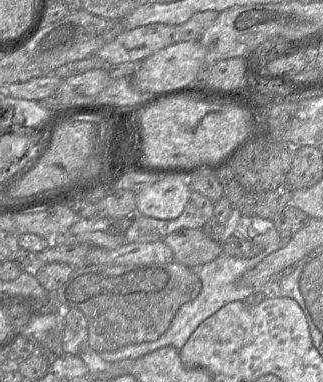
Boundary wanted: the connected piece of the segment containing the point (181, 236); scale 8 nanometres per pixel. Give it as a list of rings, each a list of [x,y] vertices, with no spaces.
[[[180,229],[163,239],[163,242],[172,250],[174,260],[187,267],[195,267],[207,264],[222,253],[222,245],[208,238],[201,229]]]

